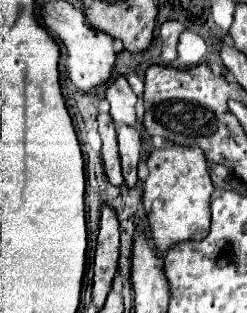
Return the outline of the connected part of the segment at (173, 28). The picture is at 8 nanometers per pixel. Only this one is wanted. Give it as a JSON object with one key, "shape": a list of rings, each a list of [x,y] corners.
{"shape":[[[168,20],[160,26],[160,36],[162,36],[162,60],[164,62],[172,62],[176,60],[178,52],[176,52],[176,44],[180,34],[186,30],[186,26],[178,20]]]}

